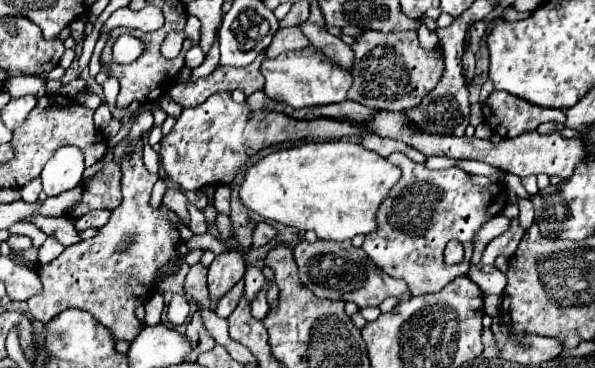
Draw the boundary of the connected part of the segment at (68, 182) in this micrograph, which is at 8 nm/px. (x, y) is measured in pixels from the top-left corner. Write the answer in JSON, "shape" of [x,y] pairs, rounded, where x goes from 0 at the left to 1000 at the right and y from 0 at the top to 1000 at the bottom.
{"shape":[[[104,399],[71,459],[71,508],[81,535],[101,530],[138,492],[141,427],[131,399]]]}

